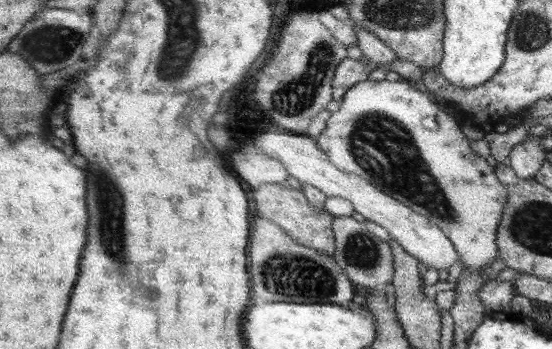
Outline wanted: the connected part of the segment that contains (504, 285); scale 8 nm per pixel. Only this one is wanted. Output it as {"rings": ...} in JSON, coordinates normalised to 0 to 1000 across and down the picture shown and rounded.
{"rings":[[[884,802],[875,825],[864,831],[864,854],[879,900],[918,897],[924,891],[924,865],[933,848],[931,808]]]}

